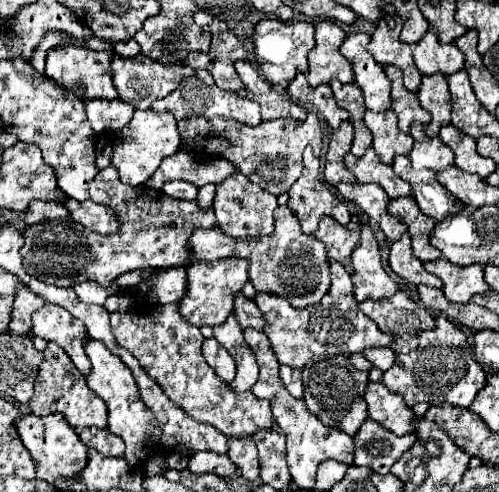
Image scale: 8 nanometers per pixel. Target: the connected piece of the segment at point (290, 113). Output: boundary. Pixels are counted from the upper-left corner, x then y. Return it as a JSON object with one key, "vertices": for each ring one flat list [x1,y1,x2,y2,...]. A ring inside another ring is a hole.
{"vertices":[[239,61,235,63,237,73,241,75,245,87,239,91,239,95,253,99,261,105,261,115,263,119,295,119,295,121,303,121,307,117,307,109,293,103,287,93,277,91,267,79,263,79,257,69,253,69,251,63,247,61]]}

